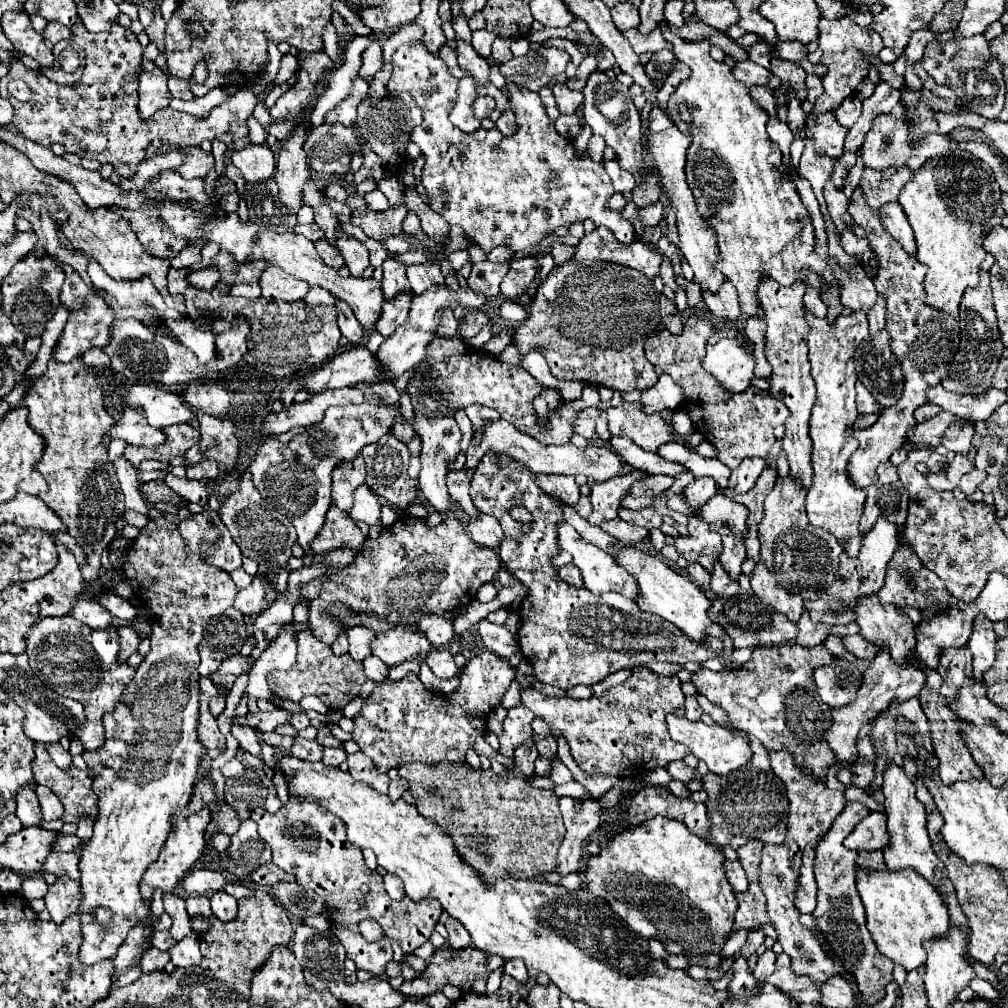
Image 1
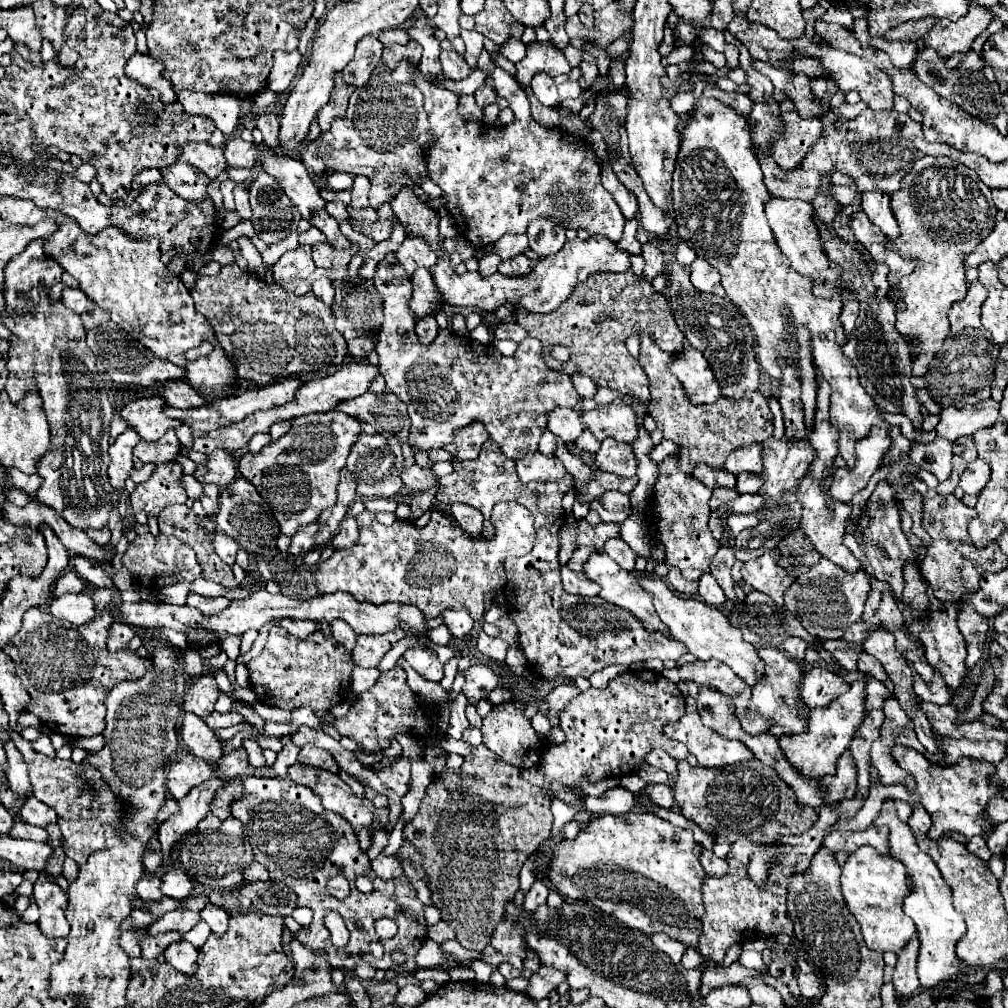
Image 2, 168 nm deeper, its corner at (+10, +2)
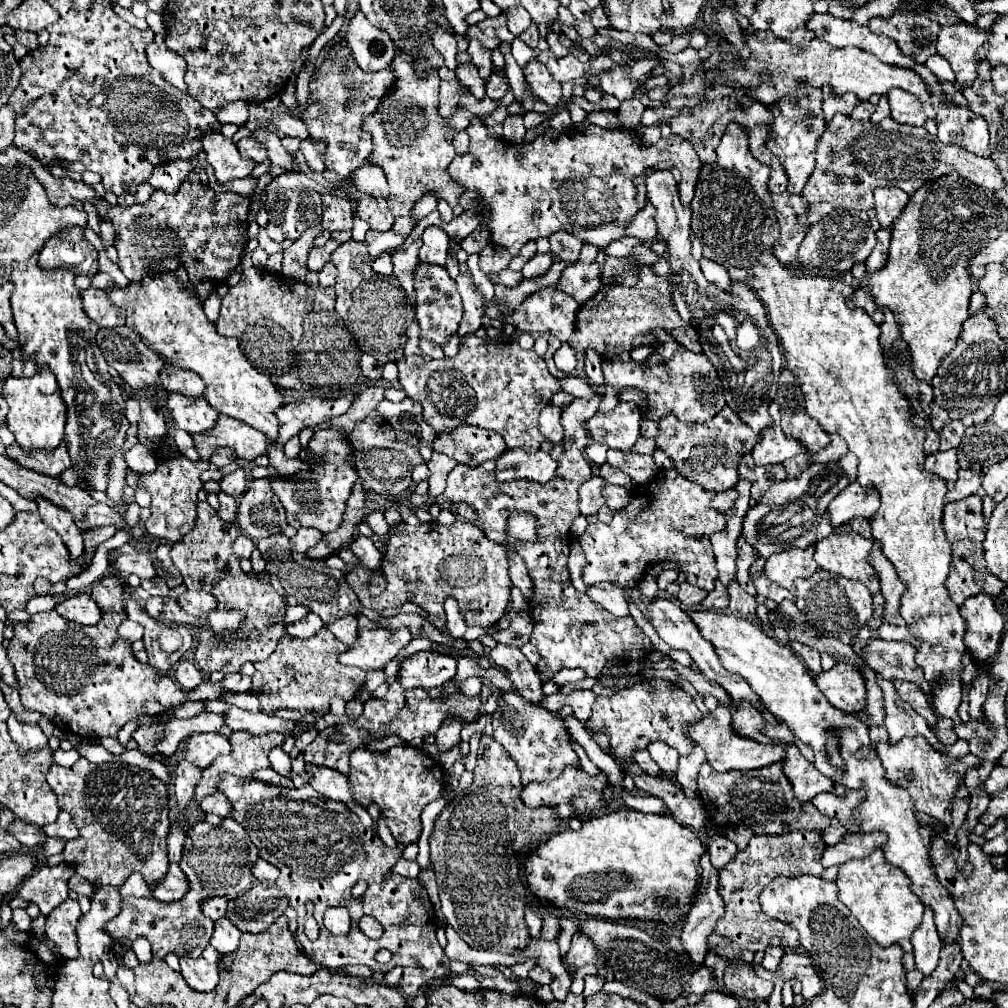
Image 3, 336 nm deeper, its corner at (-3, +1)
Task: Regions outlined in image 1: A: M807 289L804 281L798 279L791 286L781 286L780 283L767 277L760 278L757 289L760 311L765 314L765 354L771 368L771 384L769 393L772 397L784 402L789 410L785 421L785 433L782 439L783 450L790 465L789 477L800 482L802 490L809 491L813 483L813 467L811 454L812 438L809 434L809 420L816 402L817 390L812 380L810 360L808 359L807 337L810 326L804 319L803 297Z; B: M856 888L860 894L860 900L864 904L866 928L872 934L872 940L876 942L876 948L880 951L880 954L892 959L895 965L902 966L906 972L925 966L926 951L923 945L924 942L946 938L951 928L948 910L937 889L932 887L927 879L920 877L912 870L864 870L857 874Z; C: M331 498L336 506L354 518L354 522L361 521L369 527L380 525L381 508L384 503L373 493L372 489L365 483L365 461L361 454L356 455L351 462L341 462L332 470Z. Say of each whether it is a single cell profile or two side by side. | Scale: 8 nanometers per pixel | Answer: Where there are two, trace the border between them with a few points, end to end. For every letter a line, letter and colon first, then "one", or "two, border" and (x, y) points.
A: one
B: one
C: two, border (364, 483), (354, 492), (353, 501), (348, 512)

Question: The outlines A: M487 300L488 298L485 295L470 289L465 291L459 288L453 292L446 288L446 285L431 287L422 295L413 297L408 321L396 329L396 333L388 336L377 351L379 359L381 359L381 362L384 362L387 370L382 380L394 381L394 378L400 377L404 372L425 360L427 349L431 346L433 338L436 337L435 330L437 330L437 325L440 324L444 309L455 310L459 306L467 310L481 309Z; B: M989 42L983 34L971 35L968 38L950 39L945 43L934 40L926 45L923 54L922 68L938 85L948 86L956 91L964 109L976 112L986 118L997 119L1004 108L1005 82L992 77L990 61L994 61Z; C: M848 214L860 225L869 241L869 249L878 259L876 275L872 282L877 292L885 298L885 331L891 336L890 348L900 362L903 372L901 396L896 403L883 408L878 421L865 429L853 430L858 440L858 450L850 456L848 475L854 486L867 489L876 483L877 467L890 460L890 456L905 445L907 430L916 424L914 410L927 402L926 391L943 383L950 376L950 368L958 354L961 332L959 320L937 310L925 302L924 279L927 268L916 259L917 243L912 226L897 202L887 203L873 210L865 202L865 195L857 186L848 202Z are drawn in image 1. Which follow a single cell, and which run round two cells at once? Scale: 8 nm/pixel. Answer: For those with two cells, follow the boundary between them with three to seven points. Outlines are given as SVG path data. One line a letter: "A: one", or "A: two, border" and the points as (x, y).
A: one
B: one
C: two, border (880, 209), (880, 219), (887, 232), (909, 254), (914, 256)

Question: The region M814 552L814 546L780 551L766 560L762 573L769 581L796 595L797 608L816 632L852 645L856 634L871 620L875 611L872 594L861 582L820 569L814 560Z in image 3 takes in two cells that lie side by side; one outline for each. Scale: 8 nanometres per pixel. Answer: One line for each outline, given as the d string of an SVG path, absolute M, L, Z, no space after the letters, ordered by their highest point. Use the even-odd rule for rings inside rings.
M814 546L806 548L790 548L785 551L780 551L770 556L765 562L765 567L762 570L763 575L774 584L778 584L784 590L795 593L795 580L811 578L820 569L817 562L814 560Z
M819 569L811 578L795 580L796 606L816 632L837 638L843 644L852 645L856 634L875 611L873 597L867 586L839 575L831 575Z

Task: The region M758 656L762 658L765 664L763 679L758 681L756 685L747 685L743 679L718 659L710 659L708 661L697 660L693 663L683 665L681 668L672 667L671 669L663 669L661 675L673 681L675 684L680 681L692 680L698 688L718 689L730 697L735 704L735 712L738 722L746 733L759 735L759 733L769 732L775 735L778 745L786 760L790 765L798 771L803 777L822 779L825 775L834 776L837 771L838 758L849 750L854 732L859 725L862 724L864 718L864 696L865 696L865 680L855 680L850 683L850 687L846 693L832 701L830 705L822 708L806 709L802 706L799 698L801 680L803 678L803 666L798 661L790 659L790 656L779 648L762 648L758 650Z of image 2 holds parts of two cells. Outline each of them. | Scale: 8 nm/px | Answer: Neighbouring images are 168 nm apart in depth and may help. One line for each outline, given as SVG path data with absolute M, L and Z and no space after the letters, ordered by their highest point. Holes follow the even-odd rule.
M779 648L759 649L758 656L764 661L765 668L763 679L753 686L747 685L728 665L718 661L718 659L697 660L683 665L679 669L676 667L665 668L661 675L675 684L680 683L680 681L692 680L698 688L718 689L718 691L725 693L734 701L736 717L740 726L752 736L769 732L779 738L781 735L799 734L807 731L808 709L802 706L799 698L804 664L790 659L784 650Z
M865 680L850 683L846 693L822 708L808 709L807 731L781 735L777 738L778 745L786 760L803 777L822 779L825 775L834 776L837 771L838 758L849 750L854 732L862 724L864 718Z

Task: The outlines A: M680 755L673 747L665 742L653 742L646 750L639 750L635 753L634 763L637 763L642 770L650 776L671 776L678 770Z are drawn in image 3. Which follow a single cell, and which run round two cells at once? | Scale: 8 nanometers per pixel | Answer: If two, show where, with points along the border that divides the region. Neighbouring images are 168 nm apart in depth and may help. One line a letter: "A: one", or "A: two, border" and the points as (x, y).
A: two, border (647, 749), (650, 757), (663, 774)

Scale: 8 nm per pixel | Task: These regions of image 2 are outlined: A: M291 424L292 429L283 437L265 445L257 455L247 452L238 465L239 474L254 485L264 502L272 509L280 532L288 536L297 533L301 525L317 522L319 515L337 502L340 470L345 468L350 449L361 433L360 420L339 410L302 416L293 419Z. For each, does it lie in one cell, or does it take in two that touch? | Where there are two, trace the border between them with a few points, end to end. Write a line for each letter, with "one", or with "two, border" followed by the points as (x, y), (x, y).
A: one

